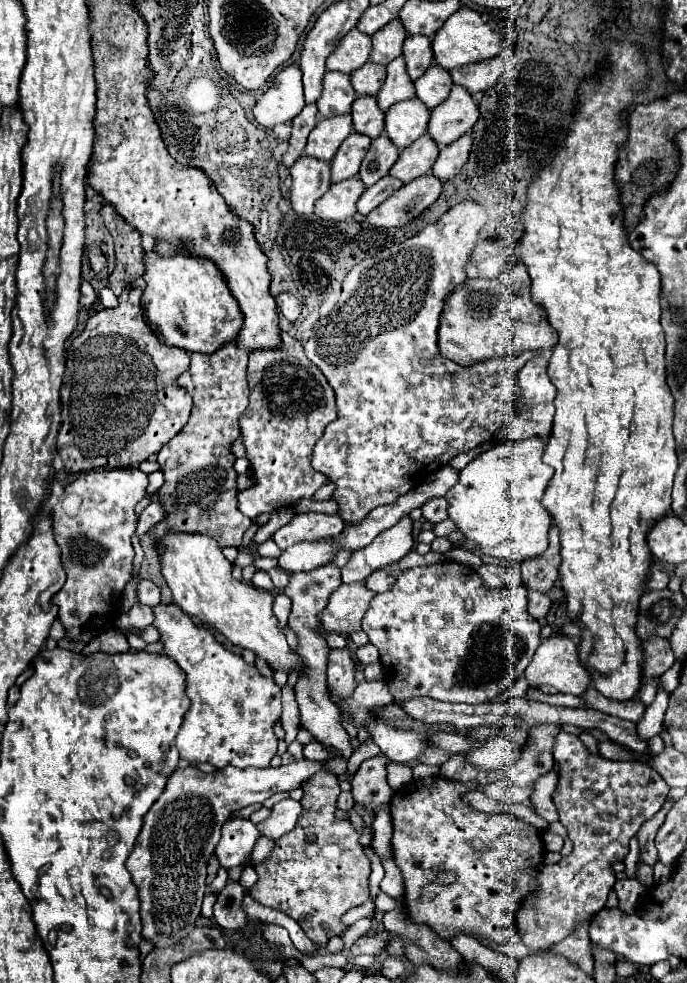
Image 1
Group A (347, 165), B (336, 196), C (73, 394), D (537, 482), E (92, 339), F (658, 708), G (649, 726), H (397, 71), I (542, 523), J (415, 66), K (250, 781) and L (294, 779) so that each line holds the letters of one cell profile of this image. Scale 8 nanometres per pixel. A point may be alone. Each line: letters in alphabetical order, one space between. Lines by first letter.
A
B
C E
D I
F G
H
J
K L

